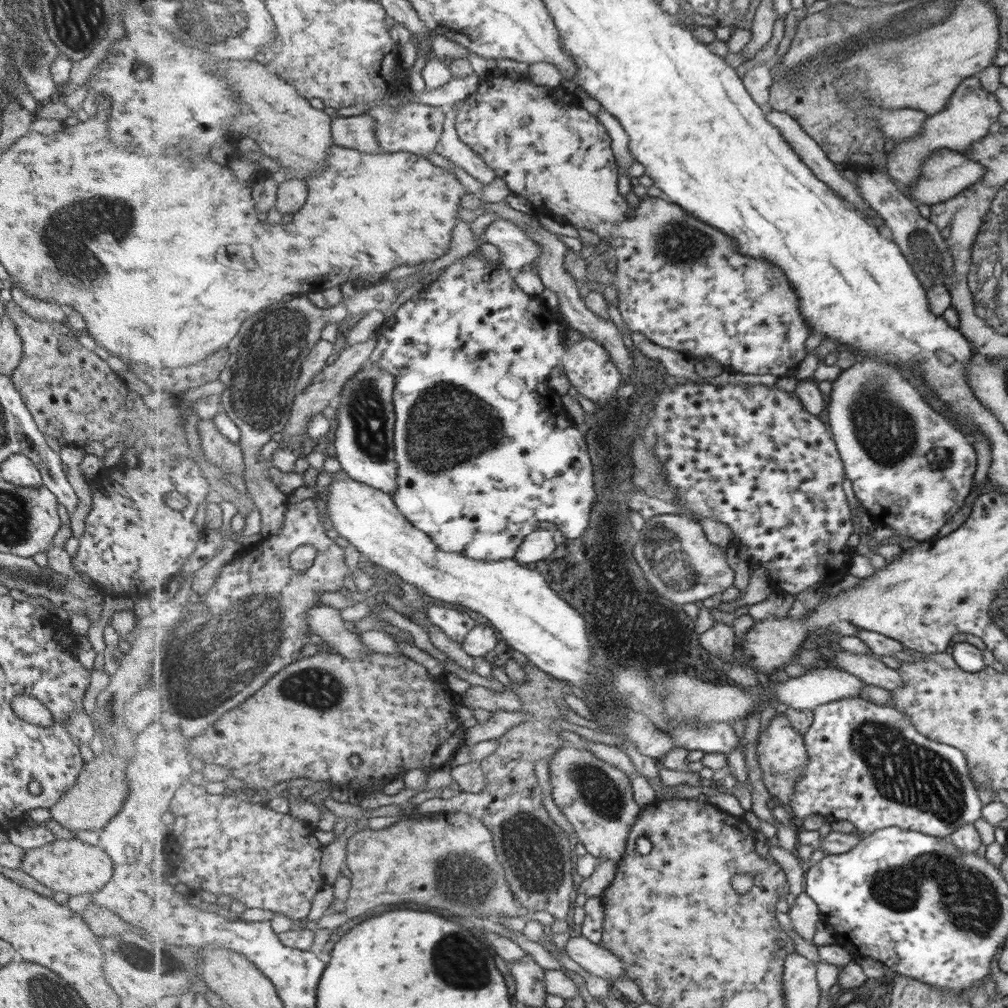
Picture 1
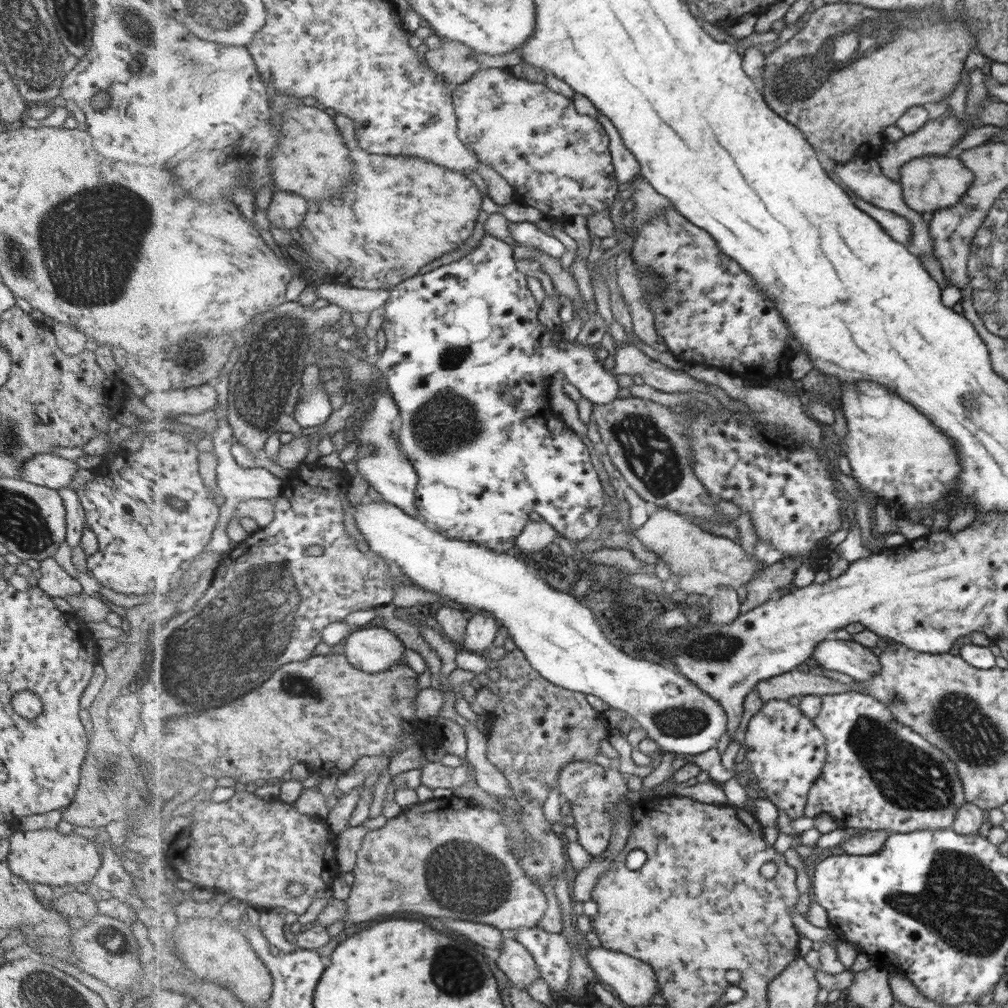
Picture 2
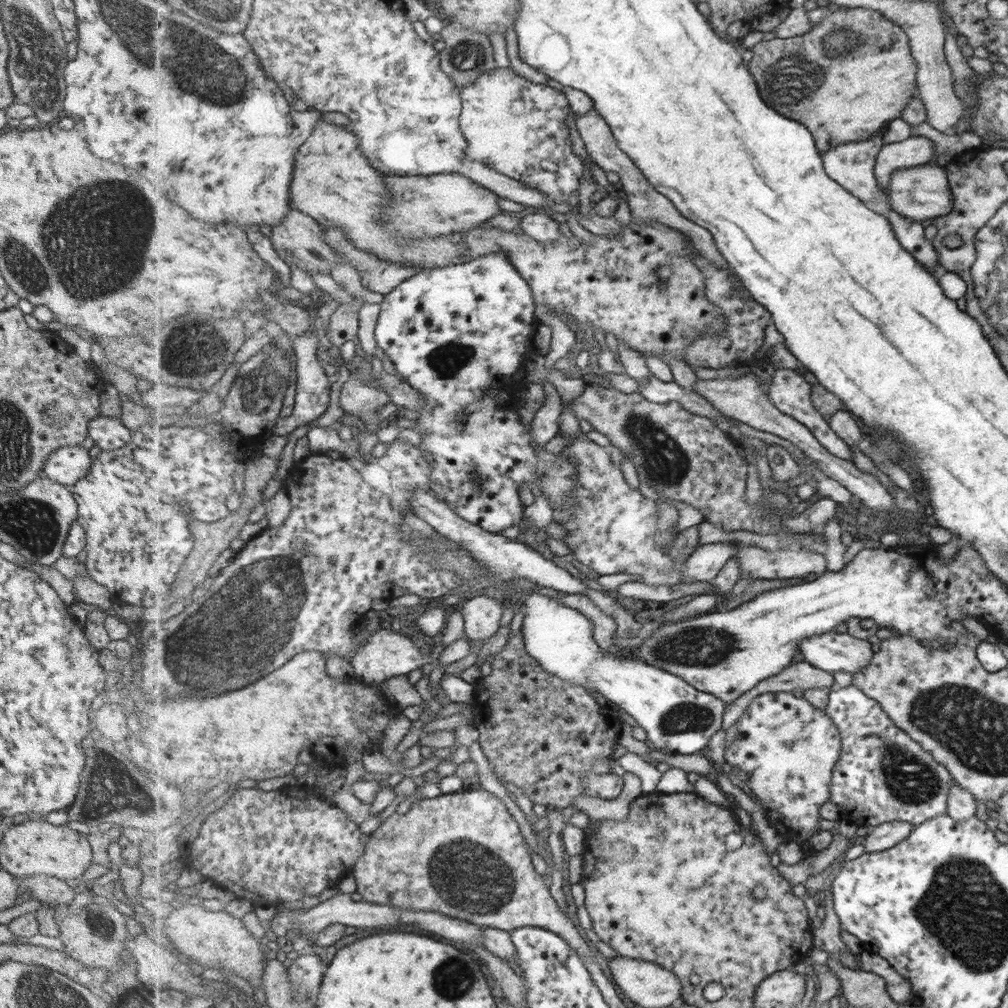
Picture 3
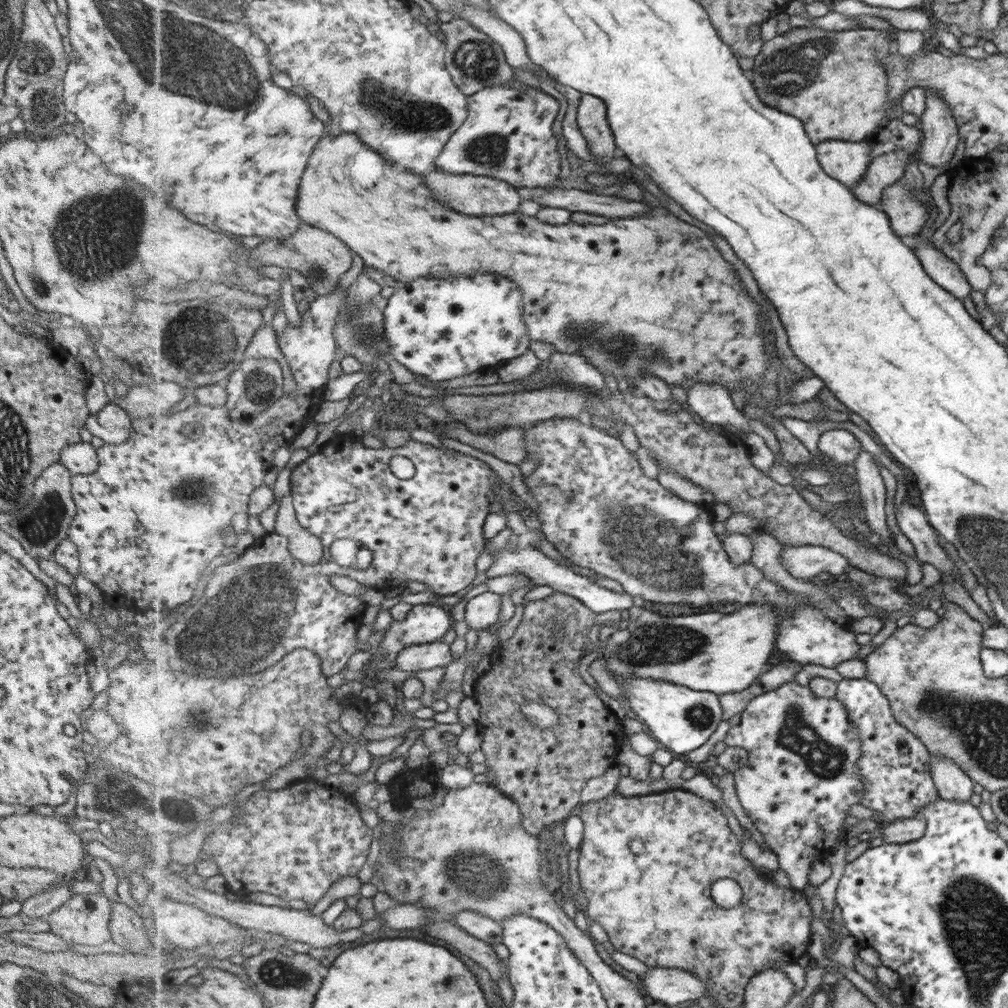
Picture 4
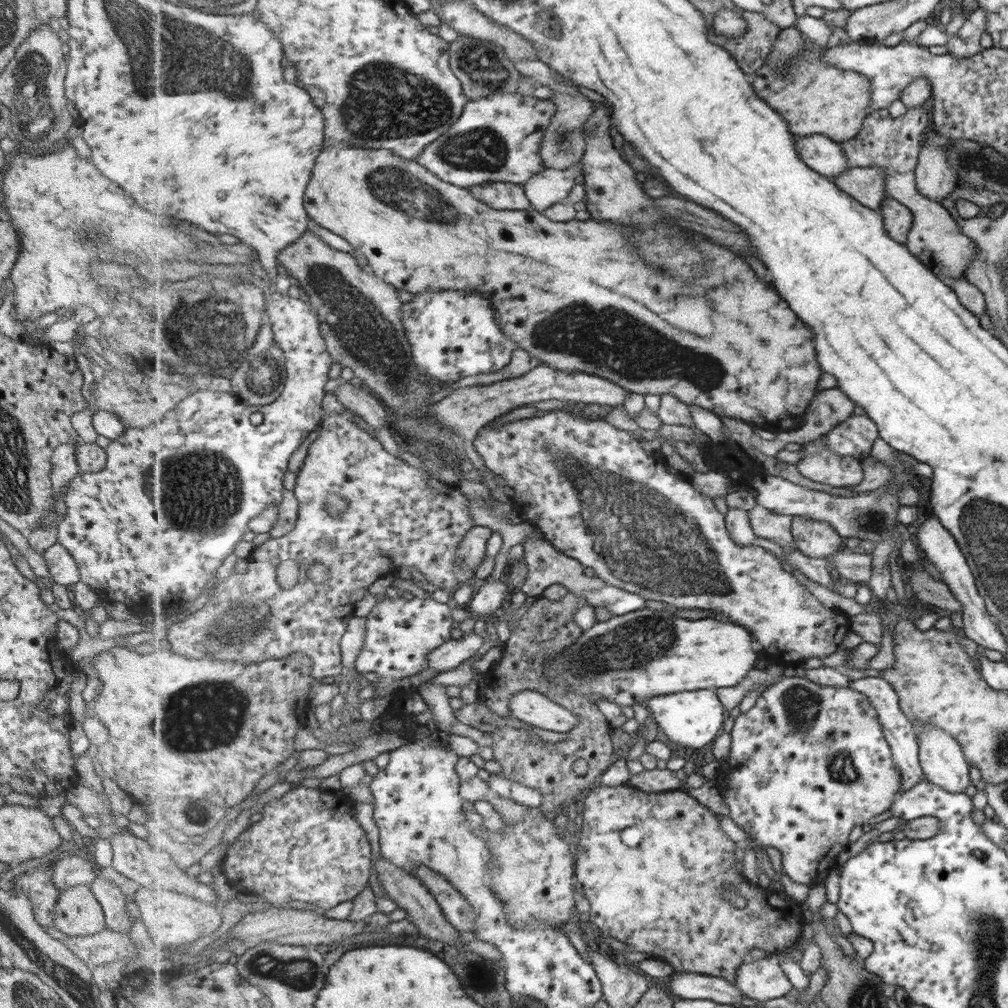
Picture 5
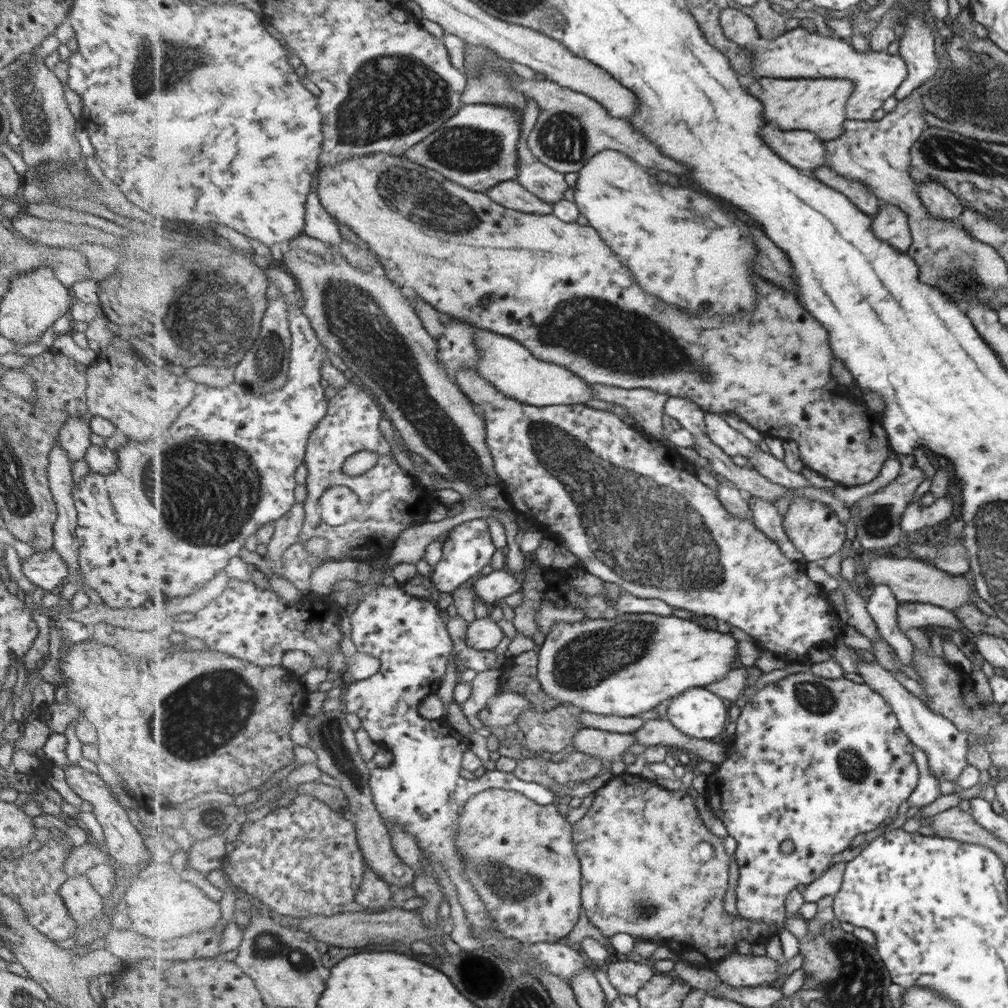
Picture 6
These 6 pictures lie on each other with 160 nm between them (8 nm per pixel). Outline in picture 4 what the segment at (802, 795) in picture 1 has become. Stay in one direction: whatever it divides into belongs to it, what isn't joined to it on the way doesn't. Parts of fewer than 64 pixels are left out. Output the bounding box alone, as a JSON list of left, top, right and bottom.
[833,678,938,824]

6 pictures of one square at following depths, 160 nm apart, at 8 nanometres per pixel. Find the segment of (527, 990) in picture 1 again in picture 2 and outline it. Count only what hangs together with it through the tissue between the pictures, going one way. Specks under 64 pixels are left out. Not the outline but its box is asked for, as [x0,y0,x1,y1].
[496,938,542,989]

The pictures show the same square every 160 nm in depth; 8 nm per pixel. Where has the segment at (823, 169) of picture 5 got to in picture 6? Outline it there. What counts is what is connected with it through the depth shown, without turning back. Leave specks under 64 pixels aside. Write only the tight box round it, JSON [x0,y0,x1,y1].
[763,126,825,171]

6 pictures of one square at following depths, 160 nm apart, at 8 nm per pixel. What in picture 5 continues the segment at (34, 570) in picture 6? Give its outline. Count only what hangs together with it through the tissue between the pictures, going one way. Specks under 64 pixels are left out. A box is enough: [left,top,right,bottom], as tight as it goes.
[41,542,79,587]

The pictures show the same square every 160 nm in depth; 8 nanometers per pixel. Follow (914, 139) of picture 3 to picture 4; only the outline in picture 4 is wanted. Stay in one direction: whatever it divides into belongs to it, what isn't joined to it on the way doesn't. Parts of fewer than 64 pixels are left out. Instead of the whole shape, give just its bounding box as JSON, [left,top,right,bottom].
[849,149,908,205]

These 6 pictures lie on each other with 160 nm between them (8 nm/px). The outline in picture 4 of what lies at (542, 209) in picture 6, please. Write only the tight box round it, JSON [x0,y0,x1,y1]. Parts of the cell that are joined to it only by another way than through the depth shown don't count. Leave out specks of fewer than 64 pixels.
[425,171,522,215]

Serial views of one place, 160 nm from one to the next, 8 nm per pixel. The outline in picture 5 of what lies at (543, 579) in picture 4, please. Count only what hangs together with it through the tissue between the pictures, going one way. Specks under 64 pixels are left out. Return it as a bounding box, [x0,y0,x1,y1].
[584,585,647,616]

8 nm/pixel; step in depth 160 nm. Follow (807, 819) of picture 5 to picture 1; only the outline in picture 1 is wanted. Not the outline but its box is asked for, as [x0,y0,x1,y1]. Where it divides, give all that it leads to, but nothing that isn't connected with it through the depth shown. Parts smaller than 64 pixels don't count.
[757,713,809,805]

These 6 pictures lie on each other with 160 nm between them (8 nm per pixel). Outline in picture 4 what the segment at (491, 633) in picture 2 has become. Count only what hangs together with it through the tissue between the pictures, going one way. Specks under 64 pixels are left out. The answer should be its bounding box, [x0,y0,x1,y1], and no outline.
[465,591,501,632]

